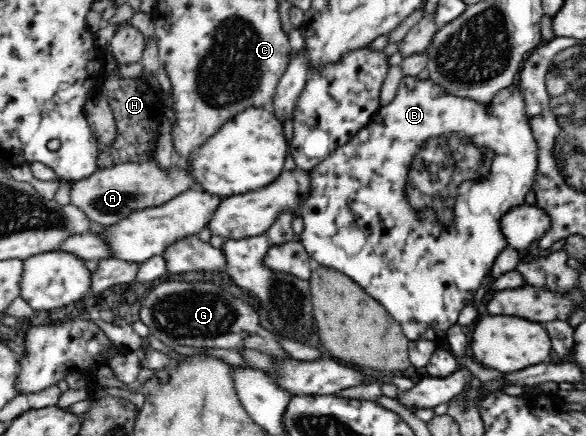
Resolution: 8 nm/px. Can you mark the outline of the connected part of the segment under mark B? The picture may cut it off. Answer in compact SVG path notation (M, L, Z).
M403 77L399 89L389 105L380 106L372 115L369 123L362 127L357 135L325 160L318 163L309 173L311 176L311 193L302 203L300 216L303 218L303 231L300 233L300 242L307 253L312 257L314 264L327 266L340 271L355 281L367 294L375 298L391 317L401 326L407 339L429 339L440 345L446 340L449 327L457 323L461 309L465 309L474 299L483 279L490 275L495 259L505 247L507 240L501 231L501 217L511 211L513 207L525 202L525 195L532 191L537 173L537 159L539 149L533 138L529 118L525 114L523 94L517 84L507 87L493 96L486 104L477 100L449 95L437 83L429 79Z

